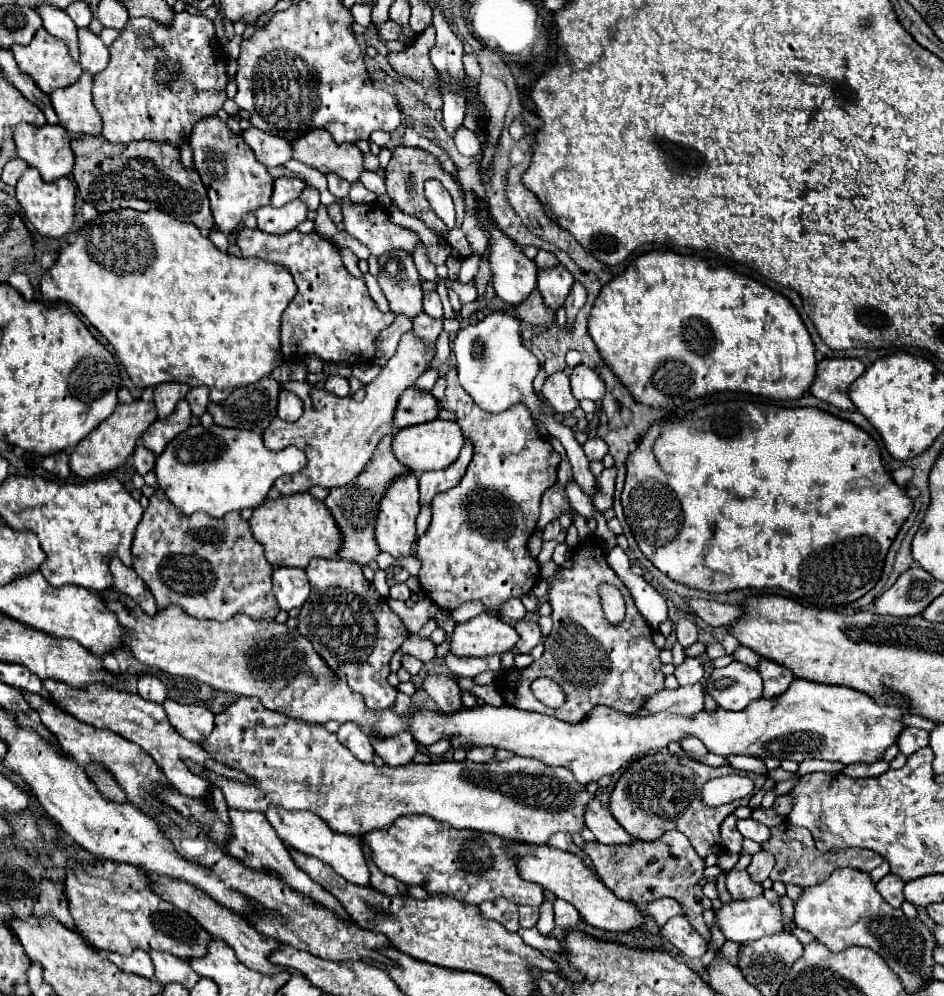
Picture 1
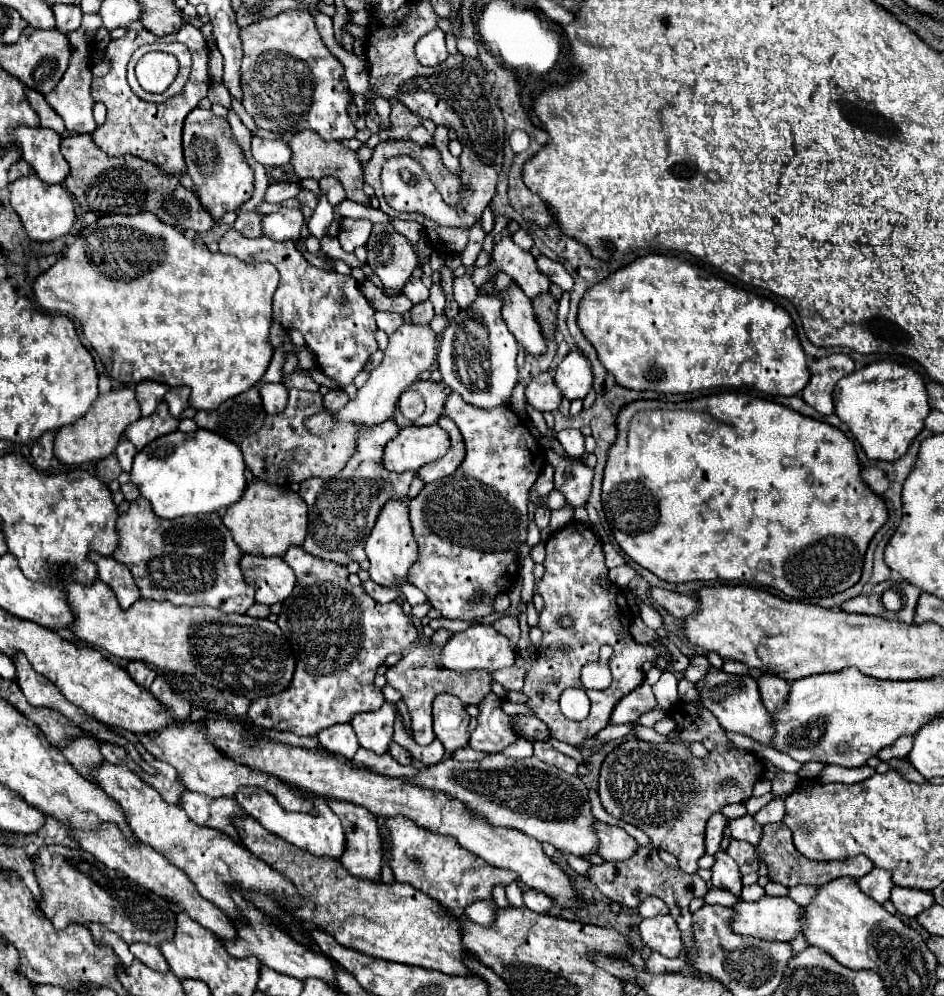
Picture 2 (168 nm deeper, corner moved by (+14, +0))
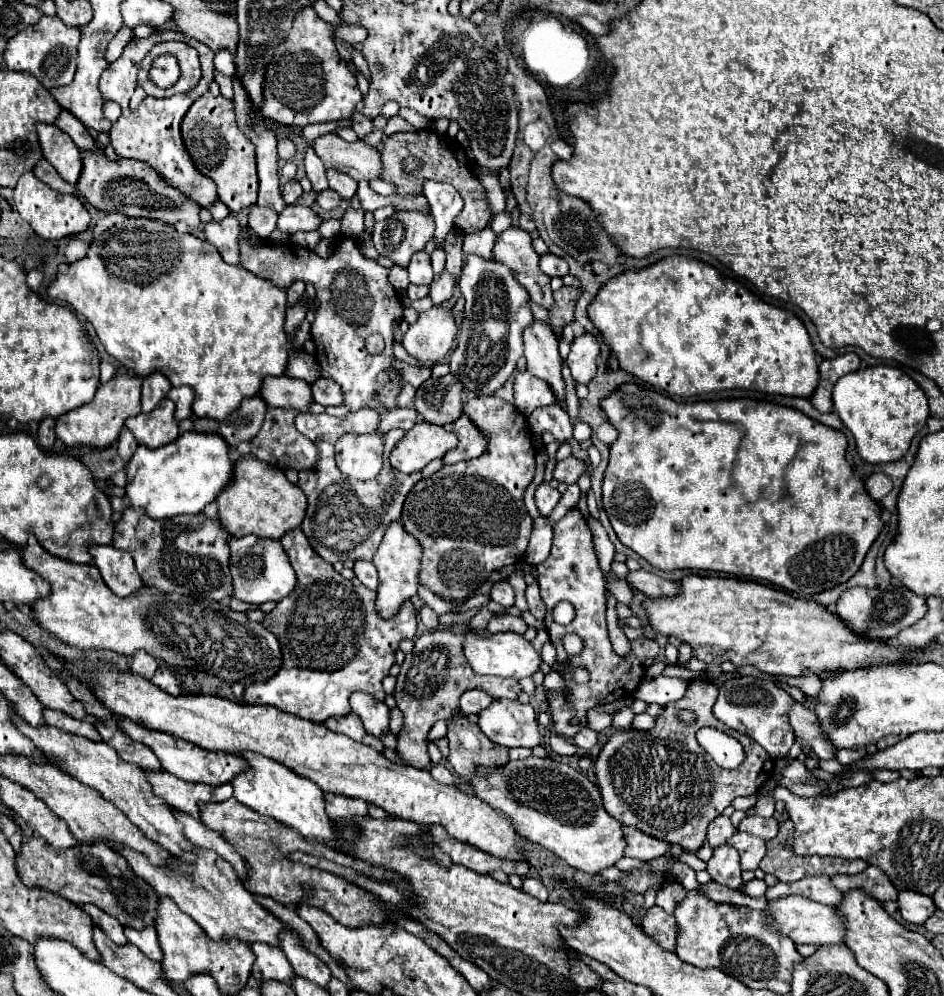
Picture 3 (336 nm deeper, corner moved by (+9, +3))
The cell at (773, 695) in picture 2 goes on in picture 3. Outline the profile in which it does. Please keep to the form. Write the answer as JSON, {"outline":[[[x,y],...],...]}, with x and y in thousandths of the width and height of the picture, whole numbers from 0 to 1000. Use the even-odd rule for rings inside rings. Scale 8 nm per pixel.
{"outline":[[[843,706],[837,716],[837,726],[841,730],[843,736],[843,744],[858,750],[867,762],[883,762],[886,754],[883,750],[879,750],[879,746],[875,746],[875,738],[871,738],[871,734],[867,734],[867,720],[856,714],[850,706]]]}

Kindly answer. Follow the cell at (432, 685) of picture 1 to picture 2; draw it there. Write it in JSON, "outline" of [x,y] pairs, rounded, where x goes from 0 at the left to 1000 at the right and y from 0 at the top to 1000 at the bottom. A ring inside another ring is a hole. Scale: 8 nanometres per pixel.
{"outline":[[[463,697],[459,703],[459,731],[474,755],[495,749],[495,727],[497,717],[493,715],[493,707],[478,697]]]}

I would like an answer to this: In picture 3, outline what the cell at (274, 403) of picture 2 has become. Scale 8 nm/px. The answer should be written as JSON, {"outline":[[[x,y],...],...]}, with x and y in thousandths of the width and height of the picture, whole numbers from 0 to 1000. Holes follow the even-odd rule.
{"outline":[[[303,377],[284,379],[280,381],[278,401],[286,409],[299,409],[299,411],[311,411],[316,415],[326,415],[331,407],[331,391],[320,381],[309,381]]]}

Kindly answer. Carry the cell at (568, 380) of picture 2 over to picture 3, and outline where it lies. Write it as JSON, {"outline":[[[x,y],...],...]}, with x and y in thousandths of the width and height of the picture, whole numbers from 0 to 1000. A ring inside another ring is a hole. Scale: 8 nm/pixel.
{"outline":[[[619,334],[610,338],[604,346],[604,356],[600,360],[606,381],[610,385],[625,385],[625,381],[631,377],[631,358],[636,356],[636,346],[629,336]]]}

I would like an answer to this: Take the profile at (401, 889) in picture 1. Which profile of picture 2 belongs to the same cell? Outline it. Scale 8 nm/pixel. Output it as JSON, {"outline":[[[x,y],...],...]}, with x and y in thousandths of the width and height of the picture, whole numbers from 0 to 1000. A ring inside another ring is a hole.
{"outline":[[[363,803],[349,805],[349,811],[361,821],[365,841],[368,841],[368,853],[365,853],[365,857],[361,861],[361,867],[376,882],[391,882],[393,886],[399,886],[404,882],[404,871],[406,871],[406,861],[404,861],[404,853],[401,853],[404,843],[401,843],[399,821],[391,813],[387,813],[385,809],[370,807],[370,805],[363,805]]]}

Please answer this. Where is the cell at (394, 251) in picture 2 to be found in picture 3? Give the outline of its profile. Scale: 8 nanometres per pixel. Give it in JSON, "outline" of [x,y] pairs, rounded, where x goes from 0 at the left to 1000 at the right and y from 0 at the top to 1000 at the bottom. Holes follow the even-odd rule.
{"outline":[[[422,212],[407,222],[396,224],[394,240],[403,256],[430,268],[436,254],[449,250],[460,236],[460,218],[449,212]]]}

